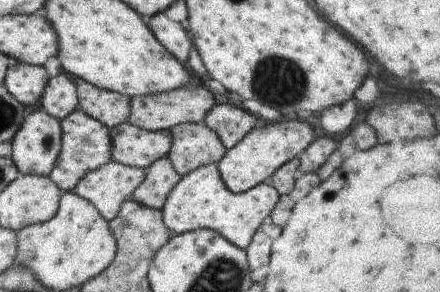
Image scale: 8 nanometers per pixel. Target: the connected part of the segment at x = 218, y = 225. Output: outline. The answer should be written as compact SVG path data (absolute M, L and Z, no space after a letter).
M206 164L182 176L180 183L168 193L161 210L164 225L172 235L194 231L196 228L213 229L232 245L245 250L279 199L279 193L269 181L255 185L248 191L234 193L223 182L217 164Z

